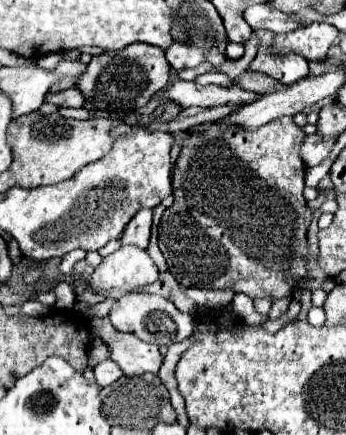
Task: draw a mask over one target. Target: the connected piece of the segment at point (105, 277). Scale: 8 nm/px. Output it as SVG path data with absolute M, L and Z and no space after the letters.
M121 246L117 252L103 258L95 268L89 284L99 290L135 290L139 286L153 284L159 278L159 270L149 254L137 246Z

